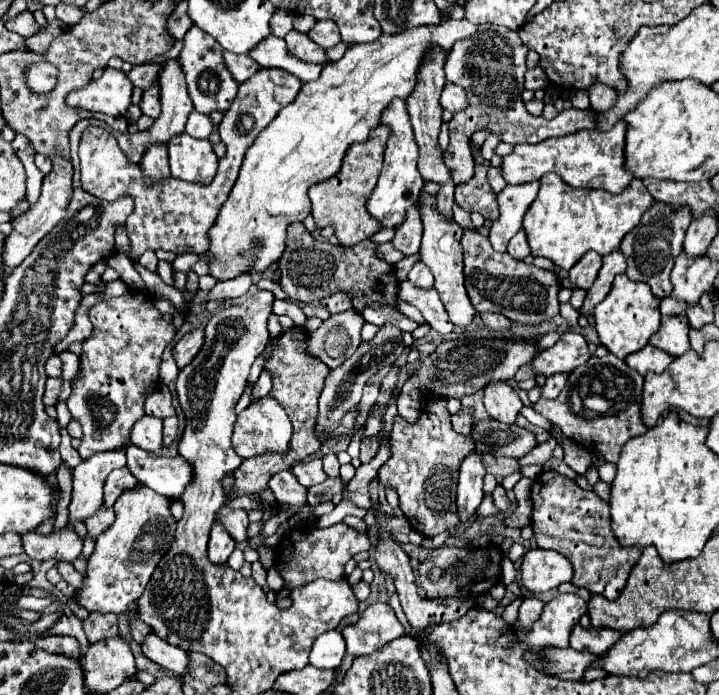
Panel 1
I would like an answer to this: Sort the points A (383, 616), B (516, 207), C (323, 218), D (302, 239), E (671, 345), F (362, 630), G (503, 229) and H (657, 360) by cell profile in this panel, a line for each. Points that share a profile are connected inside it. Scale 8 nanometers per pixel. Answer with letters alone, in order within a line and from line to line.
A F
B G
C
D
E
H

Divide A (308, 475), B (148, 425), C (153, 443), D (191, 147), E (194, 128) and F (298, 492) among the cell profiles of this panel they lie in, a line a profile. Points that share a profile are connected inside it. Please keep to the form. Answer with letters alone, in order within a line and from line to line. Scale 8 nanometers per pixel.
A
B C
D
E
F

